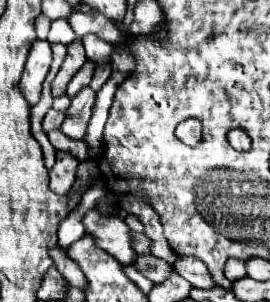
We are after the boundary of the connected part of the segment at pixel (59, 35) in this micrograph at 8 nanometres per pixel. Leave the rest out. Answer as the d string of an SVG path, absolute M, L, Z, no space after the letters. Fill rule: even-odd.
M56 20L56 22L52 22L52 28L50 28L46 40L48 40L50 44L54 44L54 42L70 44L70 42L76 40L76 34L74 34L74 30L70 28L68 20Z

